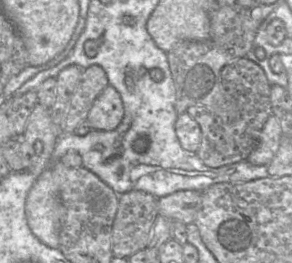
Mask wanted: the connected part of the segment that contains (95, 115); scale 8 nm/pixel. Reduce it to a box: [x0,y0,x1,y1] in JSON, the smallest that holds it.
[86,85,124,131]

